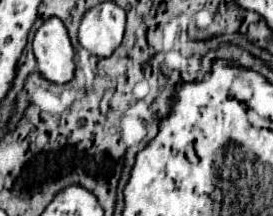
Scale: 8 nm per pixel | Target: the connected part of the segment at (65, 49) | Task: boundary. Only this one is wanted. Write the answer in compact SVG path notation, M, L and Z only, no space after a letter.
M51 17L33 39L37 71L51 83L65 85L75 77L73 47L61 19Z

